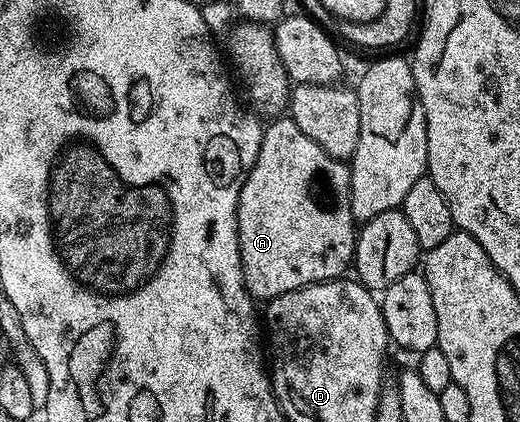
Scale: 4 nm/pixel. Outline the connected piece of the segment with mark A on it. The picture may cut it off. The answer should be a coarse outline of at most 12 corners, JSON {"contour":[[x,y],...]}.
{"contour":[[288,115],[238,196],[265,303],[354,260],[350,167]]}

